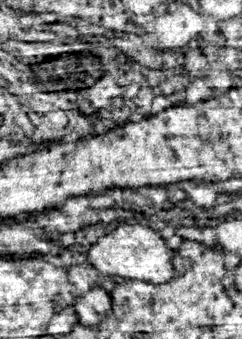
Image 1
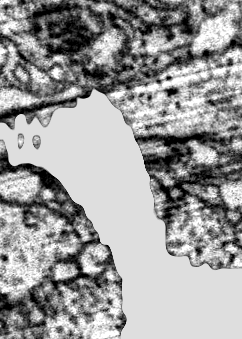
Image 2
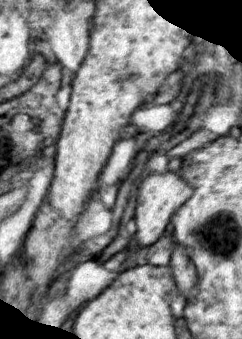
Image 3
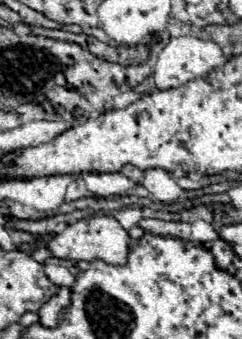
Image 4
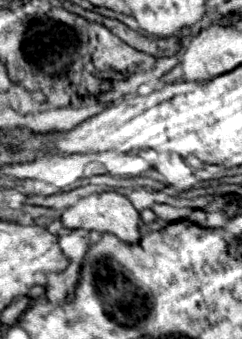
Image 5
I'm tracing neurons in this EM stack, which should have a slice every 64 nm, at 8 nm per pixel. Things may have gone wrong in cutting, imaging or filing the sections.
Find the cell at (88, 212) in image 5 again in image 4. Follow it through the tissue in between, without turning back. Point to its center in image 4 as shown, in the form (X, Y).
(102, 238)

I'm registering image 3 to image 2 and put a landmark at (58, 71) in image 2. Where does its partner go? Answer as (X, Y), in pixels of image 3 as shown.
(17, 181)

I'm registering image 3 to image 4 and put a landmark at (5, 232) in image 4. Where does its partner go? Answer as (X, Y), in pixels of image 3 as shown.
(104, 269)

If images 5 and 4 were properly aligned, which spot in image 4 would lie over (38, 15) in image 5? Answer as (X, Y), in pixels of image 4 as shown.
(2, 42)

